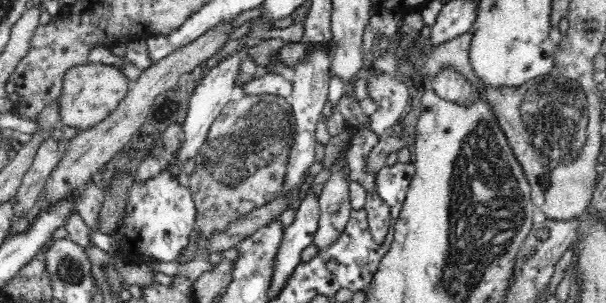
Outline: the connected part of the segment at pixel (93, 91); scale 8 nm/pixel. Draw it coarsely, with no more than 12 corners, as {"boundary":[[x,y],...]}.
{"boundary":[[89,61],[64,73],[60,125],[109,117],[131,85],[121,68]]}

